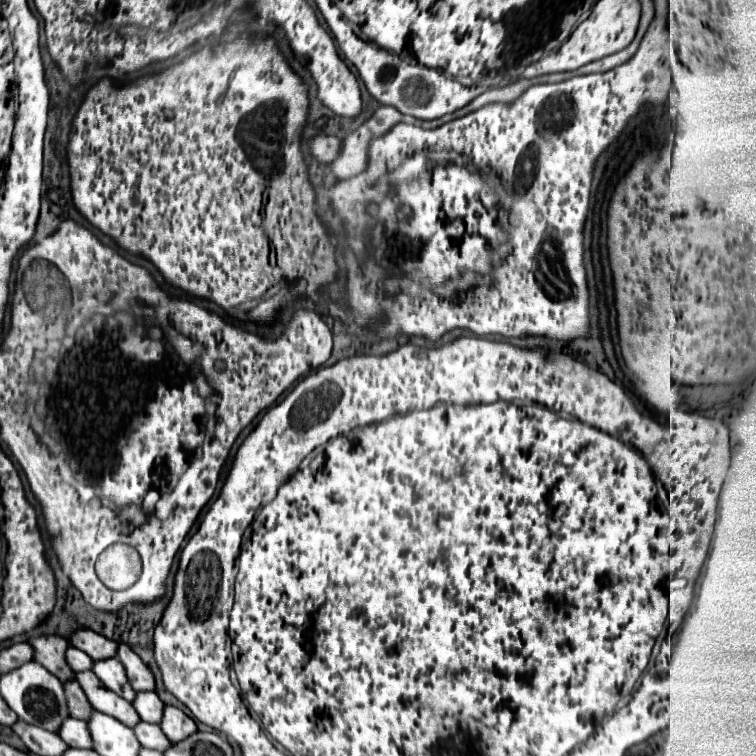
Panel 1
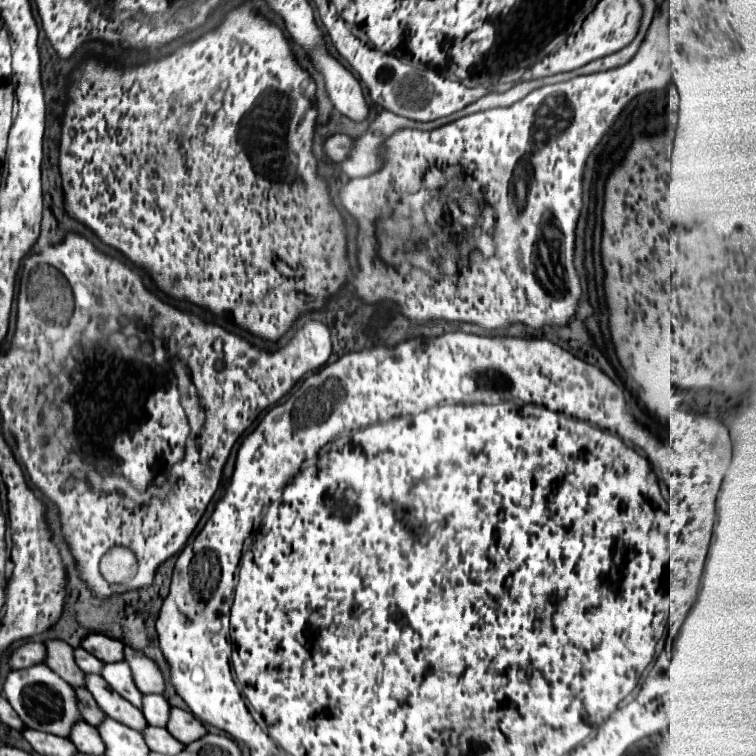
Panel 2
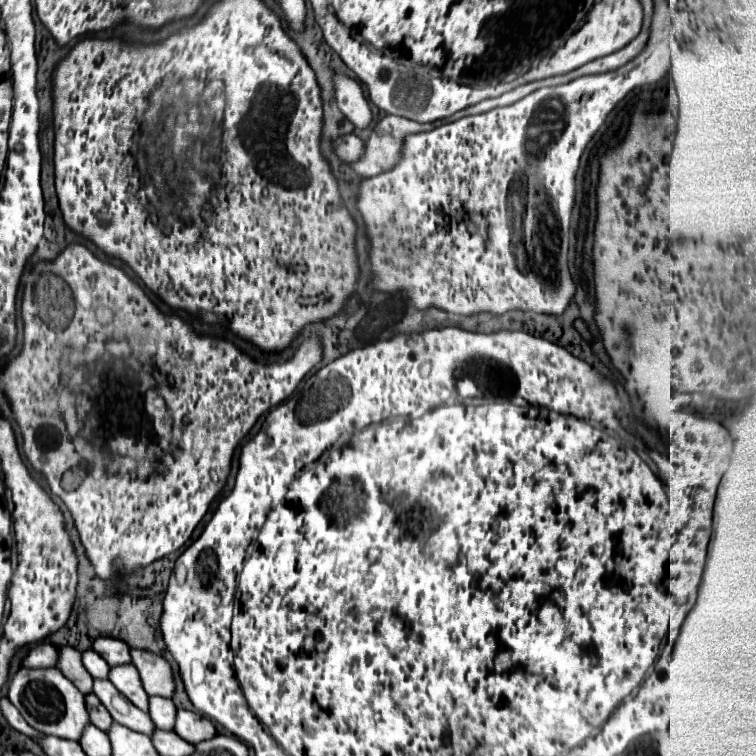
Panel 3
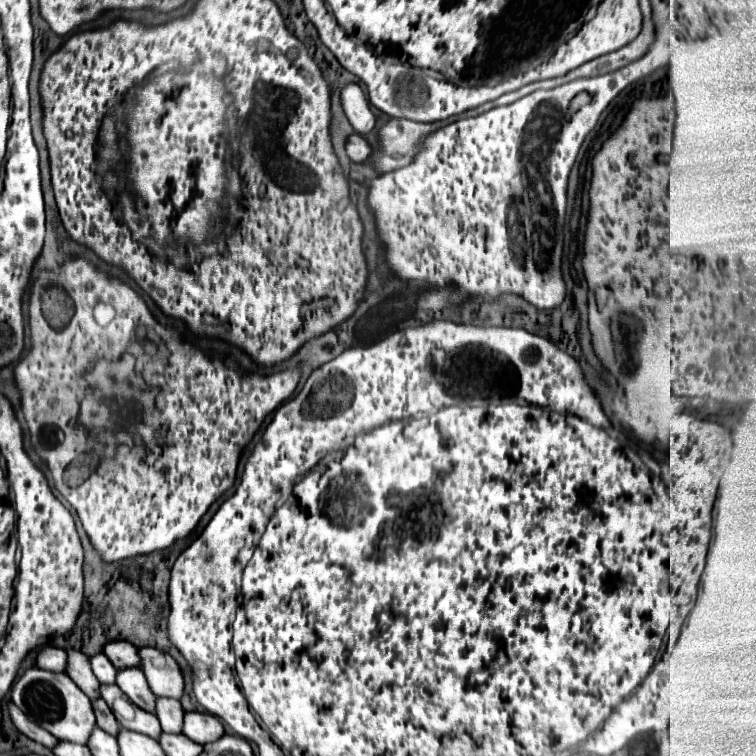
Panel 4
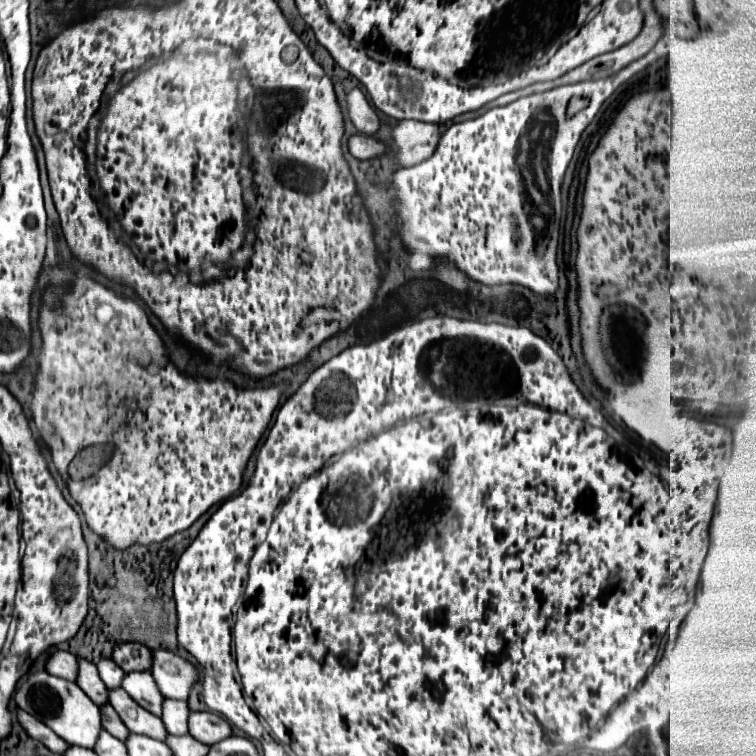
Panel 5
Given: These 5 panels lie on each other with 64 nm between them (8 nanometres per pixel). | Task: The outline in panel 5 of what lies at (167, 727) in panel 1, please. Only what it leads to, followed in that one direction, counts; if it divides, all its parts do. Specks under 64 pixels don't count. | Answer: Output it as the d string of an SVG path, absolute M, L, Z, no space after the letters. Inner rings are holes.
M192 712L188 718L188 732L202 744L216 744L232 734L228 722L214 712Z

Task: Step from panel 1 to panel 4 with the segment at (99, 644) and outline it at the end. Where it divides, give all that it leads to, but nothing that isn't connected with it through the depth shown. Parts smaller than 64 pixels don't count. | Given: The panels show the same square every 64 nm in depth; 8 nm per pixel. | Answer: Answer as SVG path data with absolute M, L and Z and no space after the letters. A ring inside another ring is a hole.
M114 640L114 642L104 644L104 654L108 656L108 660L112 660L112 664L116 668L130 668L130 666L140 664L136 646L126 640Z

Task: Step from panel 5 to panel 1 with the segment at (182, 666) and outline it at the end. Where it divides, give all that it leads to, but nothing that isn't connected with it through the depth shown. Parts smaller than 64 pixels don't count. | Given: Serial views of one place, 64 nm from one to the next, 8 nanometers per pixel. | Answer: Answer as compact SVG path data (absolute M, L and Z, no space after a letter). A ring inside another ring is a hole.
M124 642L118 644L116 658L124 664L128 682L130 682L130 686L136 692L140 692L140 690L154 690L154 676L152 676L152 672L148 670L148 666Z

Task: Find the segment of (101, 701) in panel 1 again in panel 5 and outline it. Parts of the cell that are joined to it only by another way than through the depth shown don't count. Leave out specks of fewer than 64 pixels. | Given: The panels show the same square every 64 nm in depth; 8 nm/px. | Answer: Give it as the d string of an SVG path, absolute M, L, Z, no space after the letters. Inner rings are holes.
M122 688L108 690L108 702L112 708L120 714L124 726L128 726L130 732L150 736L154 740L166 738L166 728L158 716L148 714L144 708L140 708Z

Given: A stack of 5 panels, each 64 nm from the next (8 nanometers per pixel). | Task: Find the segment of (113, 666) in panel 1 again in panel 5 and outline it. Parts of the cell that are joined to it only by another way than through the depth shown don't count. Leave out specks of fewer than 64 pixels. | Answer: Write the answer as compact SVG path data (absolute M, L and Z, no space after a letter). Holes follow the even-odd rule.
M128 672L128 674L124 674L122 688L144 710L160 716L160 708L162 708L164 696L156 688L156 684L152 680L152 674L148 674L148 672Z

